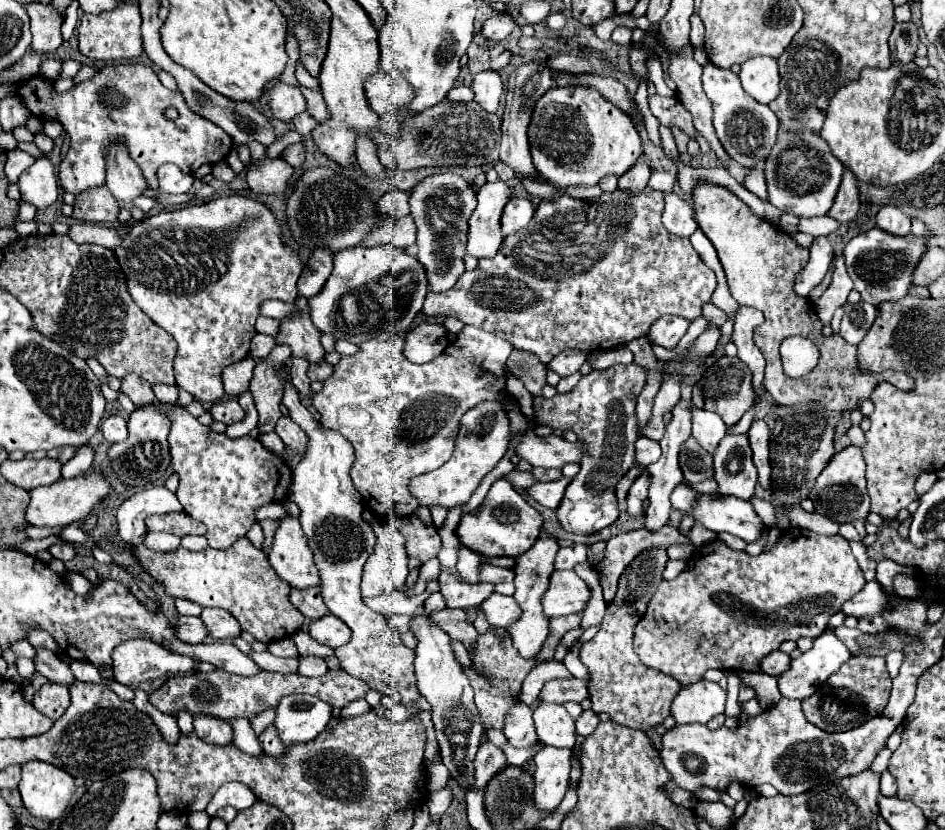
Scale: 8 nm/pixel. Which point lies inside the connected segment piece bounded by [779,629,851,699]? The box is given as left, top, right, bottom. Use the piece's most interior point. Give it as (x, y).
(806, 674)

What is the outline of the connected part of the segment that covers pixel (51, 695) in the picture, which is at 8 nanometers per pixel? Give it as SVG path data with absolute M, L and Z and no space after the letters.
M45 683L33 697L33 705L49 719L59 719L71 703L69 689L57 683Z

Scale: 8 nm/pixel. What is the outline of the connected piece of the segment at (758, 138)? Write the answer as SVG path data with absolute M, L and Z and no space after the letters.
M707 63L703 67L701 79L707 97L713 101L713 125L725 151L731 155L733 161L743 167L763 167L779 131L779 121L775 113L767 105L761 105L745 93L739 77L731 69L719 69L713 63Z

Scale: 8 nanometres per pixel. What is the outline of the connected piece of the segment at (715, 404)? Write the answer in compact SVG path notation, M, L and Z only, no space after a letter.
M719 357L693 385L693 405L699 409L715 411L717 415L721 415L725 425L735 425L753 407L753 401L755 393L751 387L751 371L739 357Z

